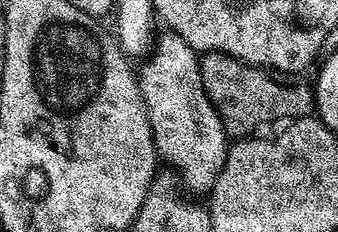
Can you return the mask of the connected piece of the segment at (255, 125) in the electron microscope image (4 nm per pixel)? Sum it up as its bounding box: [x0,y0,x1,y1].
[200,53,314,139]

